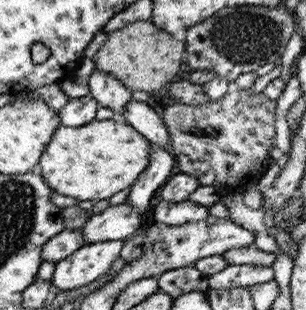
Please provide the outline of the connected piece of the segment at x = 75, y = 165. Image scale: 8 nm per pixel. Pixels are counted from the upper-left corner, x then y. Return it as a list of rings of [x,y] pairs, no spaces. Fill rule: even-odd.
[[[95,120],[83,127],[66,127],[61,125],[53,133],[49,145],[45,147],[45,153],[41,155],[37,171],[45,177],[45,184],[58,195],[82,201],[99,201],[110,199],[115,193],[120,193],[123,189],[129,189],[137,181],[137,177],[144,172],[149,165],[149,155],[151,155],[151,143],[143,135],[137,132],[129,123],[118,120]]]

